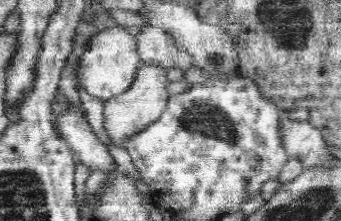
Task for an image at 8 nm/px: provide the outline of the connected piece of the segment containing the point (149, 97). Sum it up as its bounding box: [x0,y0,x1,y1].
[104,63,171,147]

